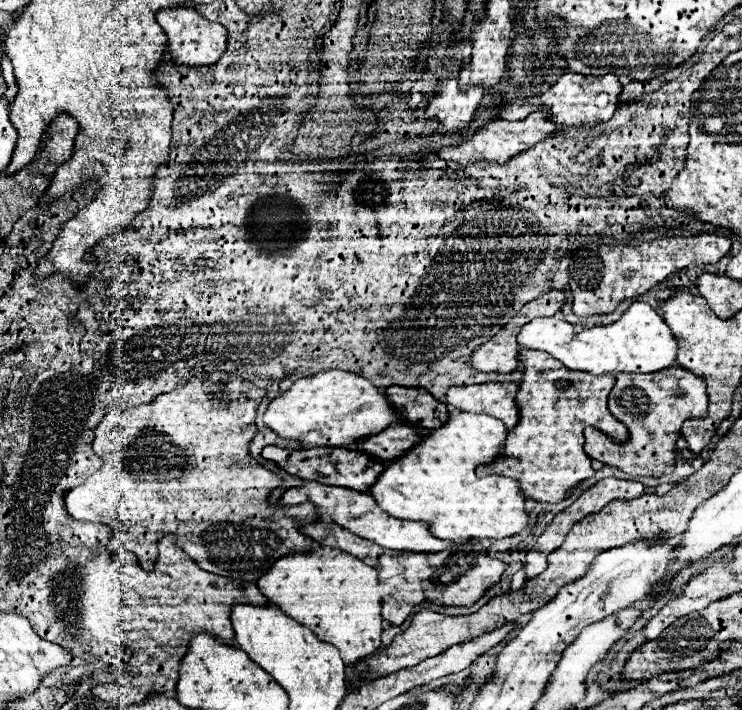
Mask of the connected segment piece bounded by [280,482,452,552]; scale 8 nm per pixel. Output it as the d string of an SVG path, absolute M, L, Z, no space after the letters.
M308 482L306 486L286 490L280 498L280 504L284 504L284 506L286 504L288 506L302 504L302 502L312 502L314 506L324 508L324 512L328 512L328 516L338 526L350 530L356 536L372 540L374 544L378 544L382 548L408 550L408 552L438 552L438 550L446 550L452 544L448 540L440 540L440 538L432 536L428 524L392 518L376 504L376 500L372 500L372 496L368 492L356 492L356 490L348 490L348 488L340 488L340 486L324 486L320 482Z

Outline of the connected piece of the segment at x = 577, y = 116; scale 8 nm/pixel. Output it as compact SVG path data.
M564 74L546 94L542 96L534 96L534 98L518 98L512 104L508 104L508 108L500 108L500 118L506 120L524 120L528 114L538 112L538 110L546 110L550 114L550 120L554 120L556 124L564 124L564 126L598 126L602 122L608 122L614 114L614 110L618 108L618 96L622 92L622 84L618 82L618 78L614 74L606 74L606 76L582 76L582 74Z

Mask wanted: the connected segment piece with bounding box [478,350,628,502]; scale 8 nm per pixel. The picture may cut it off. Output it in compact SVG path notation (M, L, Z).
M524 350L520 362L524 364L524 378L516 396L520 422L508 434L504 454L494 464L480 466L478 474L516 478L528 498L536 502L560 502L582 480L594 476L592 460L582 448L582 432L586 426L618 426L618 444L628 440L626 426L612 418L606 406L614 376L568 370L560 360L540 350Z

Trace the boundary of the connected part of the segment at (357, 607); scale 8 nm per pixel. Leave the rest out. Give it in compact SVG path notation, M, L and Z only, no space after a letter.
M318 546L308 554L284 556L258 580L258 588L292 620L310 628L322 642L334 644L344 664L356 664L380 648L382 586L378 574L342 550Z

